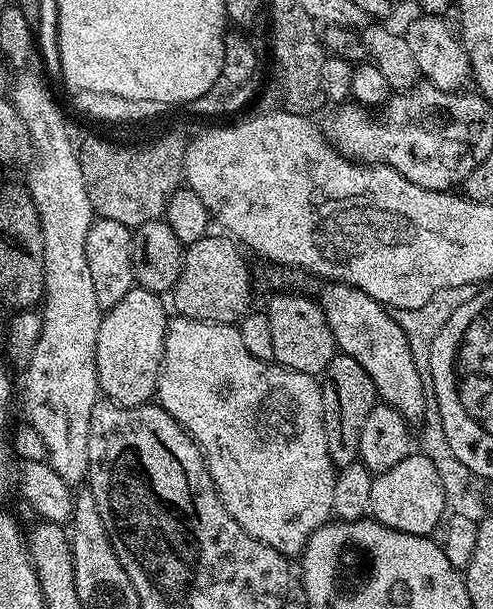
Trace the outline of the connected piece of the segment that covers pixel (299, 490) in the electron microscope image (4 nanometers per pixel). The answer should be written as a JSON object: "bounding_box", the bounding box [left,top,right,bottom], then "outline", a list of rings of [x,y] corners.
{"bounding_box":[156,317,336,556],"outline":[[[174,317],[166,325],[156,403],[194,438],[226,511],[238,524],[281,555],[301,556],[312,533],[332,515],[336,468],[328,457],[328,437],[324,437],[321,382],[308,373],[252,357],[233,323]]]}

